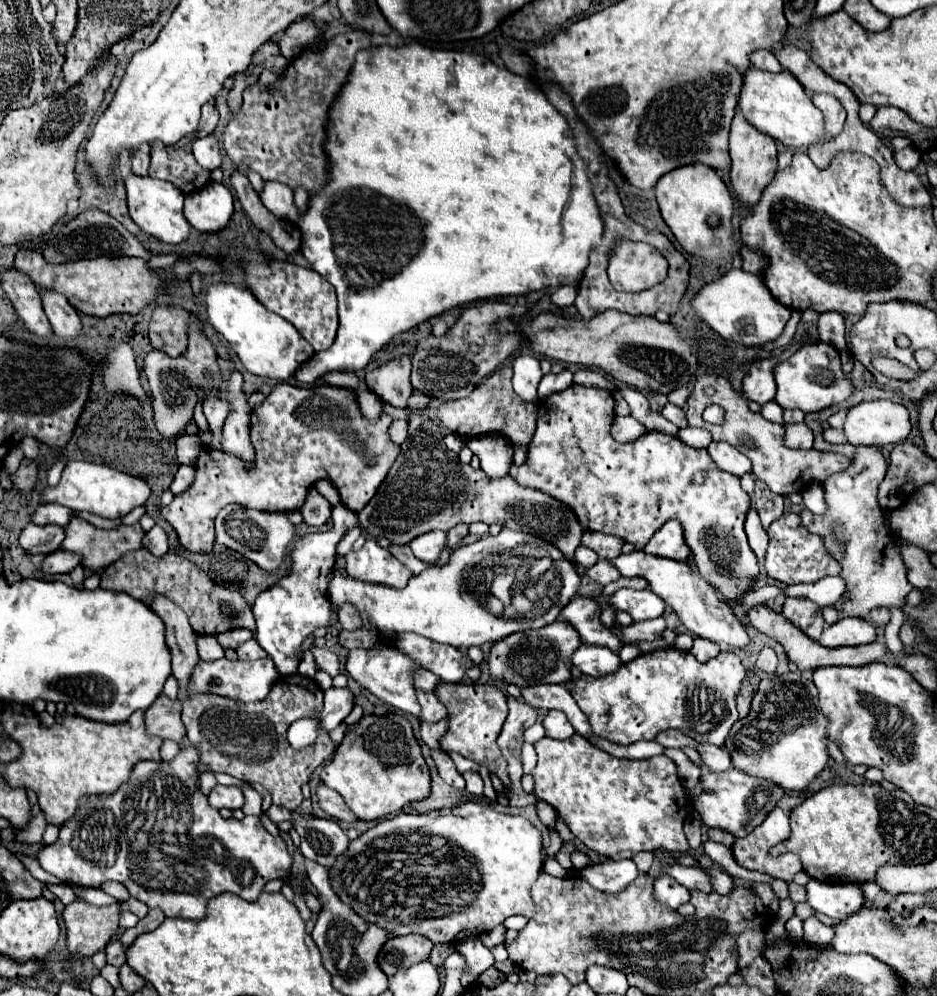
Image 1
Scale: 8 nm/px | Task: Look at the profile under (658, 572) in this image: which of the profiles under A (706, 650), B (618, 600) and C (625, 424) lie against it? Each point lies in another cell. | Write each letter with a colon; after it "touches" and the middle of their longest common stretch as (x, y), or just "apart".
A: touches (710, 640)
B: touches (659, 596)
C: apart

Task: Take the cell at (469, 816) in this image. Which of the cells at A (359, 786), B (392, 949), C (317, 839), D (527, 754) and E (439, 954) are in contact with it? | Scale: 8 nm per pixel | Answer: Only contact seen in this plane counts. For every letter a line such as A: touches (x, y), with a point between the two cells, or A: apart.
A: touches (392, 816)
B: touches (417, 934)
C: touches (340, 856)
D: apart
E: touches (444, 943)

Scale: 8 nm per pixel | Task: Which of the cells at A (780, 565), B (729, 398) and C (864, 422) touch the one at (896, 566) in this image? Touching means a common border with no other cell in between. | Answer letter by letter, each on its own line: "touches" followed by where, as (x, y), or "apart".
A: touches (822, 541)
B: touches (838, 472)
C: touches (867, 445)

